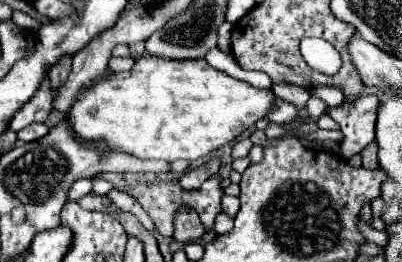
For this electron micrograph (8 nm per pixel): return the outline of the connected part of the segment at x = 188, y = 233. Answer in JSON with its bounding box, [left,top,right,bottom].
[172,208,206,244]

